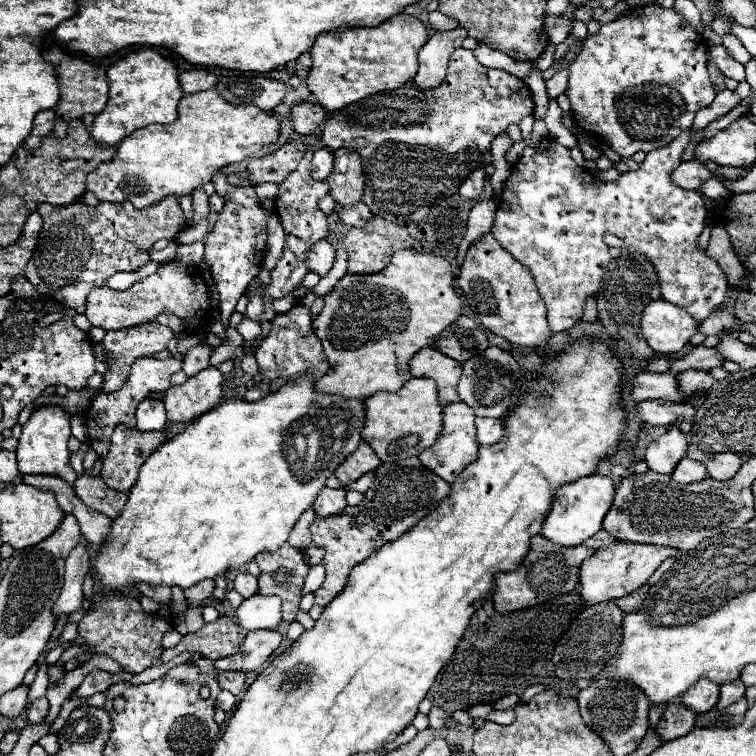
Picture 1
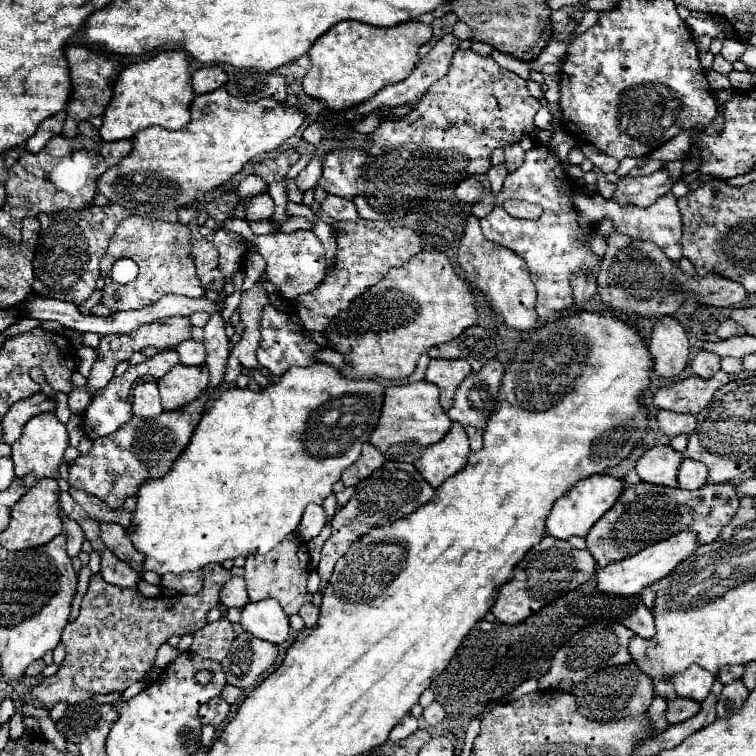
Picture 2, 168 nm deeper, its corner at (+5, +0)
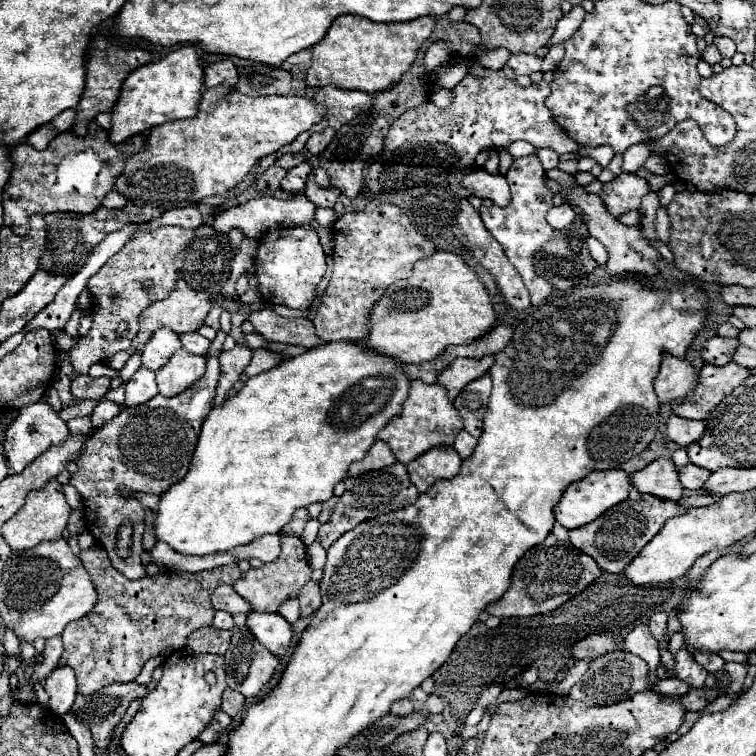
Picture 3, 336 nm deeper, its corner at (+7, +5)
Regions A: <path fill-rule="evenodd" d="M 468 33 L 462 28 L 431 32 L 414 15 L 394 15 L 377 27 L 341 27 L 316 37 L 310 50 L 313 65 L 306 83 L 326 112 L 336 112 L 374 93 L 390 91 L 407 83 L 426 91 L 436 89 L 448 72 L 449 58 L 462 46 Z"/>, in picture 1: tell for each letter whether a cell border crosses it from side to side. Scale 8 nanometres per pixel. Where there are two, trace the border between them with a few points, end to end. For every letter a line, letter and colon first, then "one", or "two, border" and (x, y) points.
A: two, border (430, 33), (417, 52), (417, 69), (410, 82)

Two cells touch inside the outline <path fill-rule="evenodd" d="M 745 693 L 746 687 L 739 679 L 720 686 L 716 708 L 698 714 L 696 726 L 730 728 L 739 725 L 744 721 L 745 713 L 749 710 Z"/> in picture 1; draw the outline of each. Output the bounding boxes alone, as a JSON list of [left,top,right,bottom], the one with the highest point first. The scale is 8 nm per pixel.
[[716,679,746,710],[696,698,749,728]]

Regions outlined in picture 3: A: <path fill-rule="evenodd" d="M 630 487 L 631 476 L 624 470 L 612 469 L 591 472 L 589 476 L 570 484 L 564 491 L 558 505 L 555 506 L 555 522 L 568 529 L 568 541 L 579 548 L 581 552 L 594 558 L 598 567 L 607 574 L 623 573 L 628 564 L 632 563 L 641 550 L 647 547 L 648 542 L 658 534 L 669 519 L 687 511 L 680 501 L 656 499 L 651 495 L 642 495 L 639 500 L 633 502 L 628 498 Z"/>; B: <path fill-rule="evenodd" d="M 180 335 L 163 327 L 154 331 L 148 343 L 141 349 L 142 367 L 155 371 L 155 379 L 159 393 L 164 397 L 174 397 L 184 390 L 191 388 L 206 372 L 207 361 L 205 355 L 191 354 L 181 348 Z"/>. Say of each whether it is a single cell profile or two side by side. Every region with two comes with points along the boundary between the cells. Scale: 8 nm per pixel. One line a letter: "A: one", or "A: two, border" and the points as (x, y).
A: two, border (628, 499), (612, 506), (595, 520), (568, 530)
B: two, border (180, 348), (167, 360), (155, 371)

